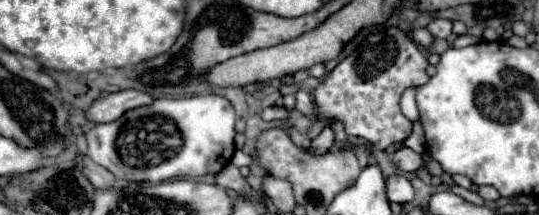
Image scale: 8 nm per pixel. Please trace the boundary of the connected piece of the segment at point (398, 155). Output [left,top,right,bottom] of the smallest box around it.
[392,145,422,171]

